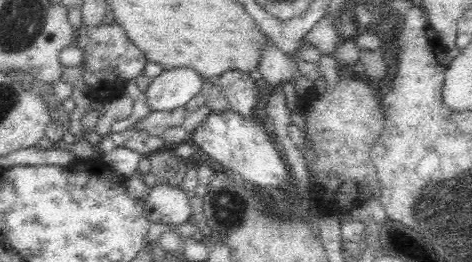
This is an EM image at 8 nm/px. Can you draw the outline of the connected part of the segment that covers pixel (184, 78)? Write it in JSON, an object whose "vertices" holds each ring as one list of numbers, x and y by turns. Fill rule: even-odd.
{"vertices":[[190,67,164,69,159,76,153,78,143,95,146,97,150,111,169,111,179,106,185,106,195,94,199,94,205,78]]}

